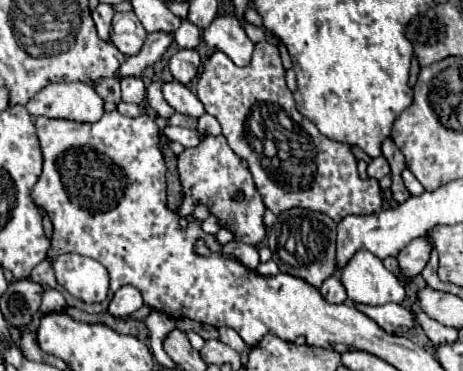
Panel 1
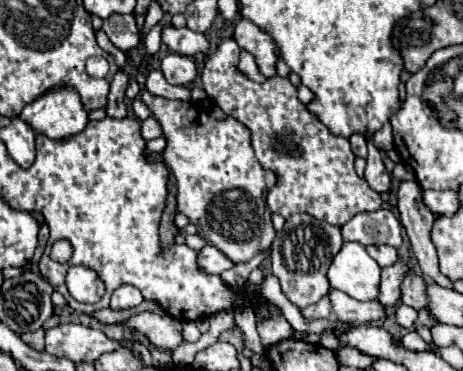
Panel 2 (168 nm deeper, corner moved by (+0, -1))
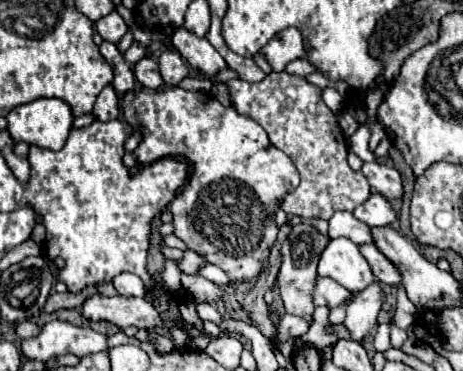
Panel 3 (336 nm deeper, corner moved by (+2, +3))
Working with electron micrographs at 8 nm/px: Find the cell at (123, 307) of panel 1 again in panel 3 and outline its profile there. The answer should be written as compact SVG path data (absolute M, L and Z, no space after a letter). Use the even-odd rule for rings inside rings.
M118 273L114 279L112 279L116 291L120 295L134 295L134 297L142 297L146 293L146 287L142 283L140 277L136 277L134 273Z

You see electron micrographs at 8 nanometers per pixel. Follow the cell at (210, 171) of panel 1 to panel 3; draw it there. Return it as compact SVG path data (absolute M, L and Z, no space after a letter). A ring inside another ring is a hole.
M142 87L140 93L126 91L120 99L120 107L122 119L132 127L132 131L142 133L142 141L134 149L136 163L148 165L162 157L178 157L188 159L192 165L188 183L168 205L174 217L174 235L182 239L188 249L200 253L208 263L220 267L230 279L228 285L234 287L240 281L258 279L262 265L270 255L270 247L278 237L274 213L280 209L284 195L292 193L300 185L300 175L292 159L270 143L266 131L256 121L236 113L234 107L224 107L208 93L186 91L182 87L172 87L166 91Z

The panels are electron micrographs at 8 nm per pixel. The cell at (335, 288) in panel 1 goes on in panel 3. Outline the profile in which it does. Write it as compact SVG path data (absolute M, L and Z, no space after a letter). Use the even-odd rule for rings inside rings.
M282 315L280 317L280 323L276 327L276 335L272 339L272 347L274 351L276 349L276 343L284 343L284 341L290 341L290 339L296 339L300 335L304 335L308 331L308 325L306 321L302 321L302 317L294 317L294 315Z

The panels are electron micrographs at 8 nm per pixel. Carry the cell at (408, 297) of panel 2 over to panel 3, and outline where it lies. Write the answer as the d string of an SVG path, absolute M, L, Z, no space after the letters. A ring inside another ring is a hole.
M364 243L364 245L358 245L362 257L368 261L374 277L382 283L388 283L388 285L398 285L402 279L400 279L400 273L398 269L372 245L372 243Z

